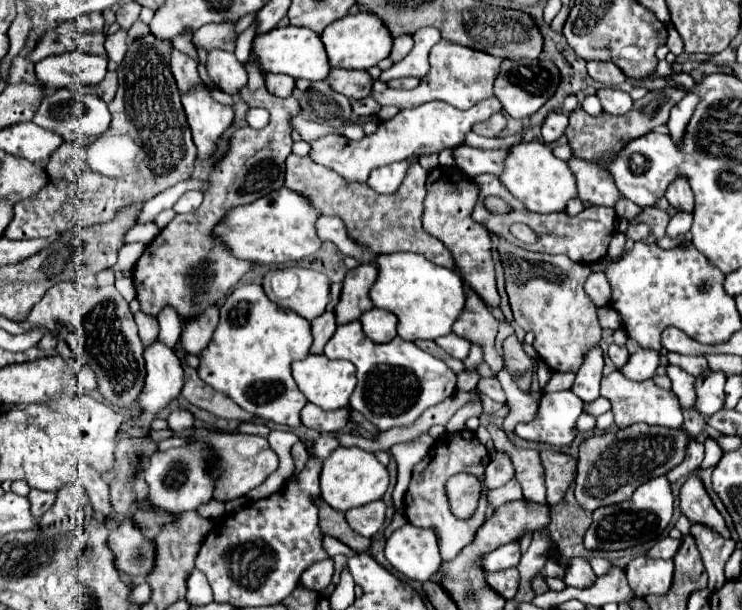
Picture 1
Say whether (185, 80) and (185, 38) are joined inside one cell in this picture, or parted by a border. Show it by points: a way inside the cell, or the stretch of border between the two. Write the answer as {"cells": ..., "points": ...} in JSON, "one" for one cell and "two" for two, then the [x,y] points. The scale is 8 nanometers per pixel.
{"cells":"two","points":[[171,48],[183,51],[184,53],[186,53],[186,55],[189,55],[190,57],[199,62]]}

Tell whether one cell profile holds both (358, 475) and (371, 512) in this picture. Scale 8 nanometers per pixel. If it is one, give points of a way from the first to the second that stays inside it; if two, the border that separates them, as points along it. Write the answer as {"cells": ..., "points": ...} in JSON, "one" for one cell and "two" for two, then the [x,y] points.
{"cells":"two","points":[[345,512],[349,511],[350,509],[353,509],[354,507],[361,507],[362,505],[366,505],[366,503],[371,503],[372,501],[382,499]]}

